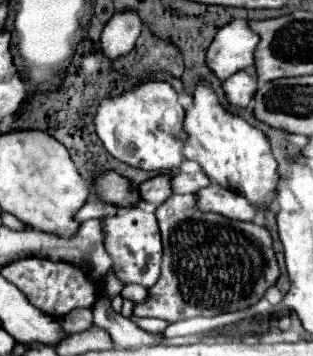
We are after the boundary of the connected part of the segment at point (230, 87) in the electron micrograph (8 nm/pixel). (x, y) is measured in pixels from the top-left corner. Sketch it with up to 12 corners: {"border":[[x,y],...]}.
{"border":[[237,72],[223,82],[231,106],[247,108],[257,80]]}

